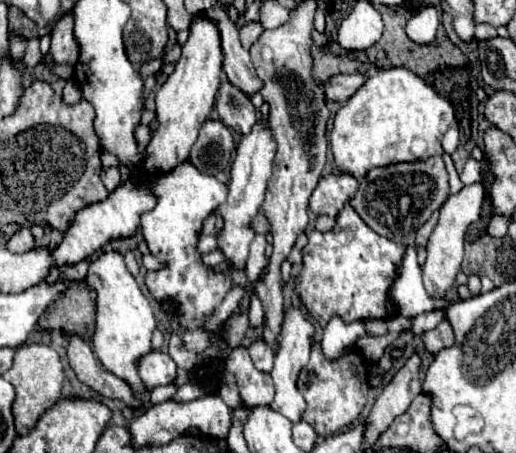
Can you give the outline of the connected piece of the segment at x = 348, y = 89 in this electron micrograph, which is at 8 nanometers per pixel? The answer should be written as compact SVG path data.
M355 73L355 75L335 75L327 83L323 83L323 91L327 101L347 101L363 83L365 75Z

